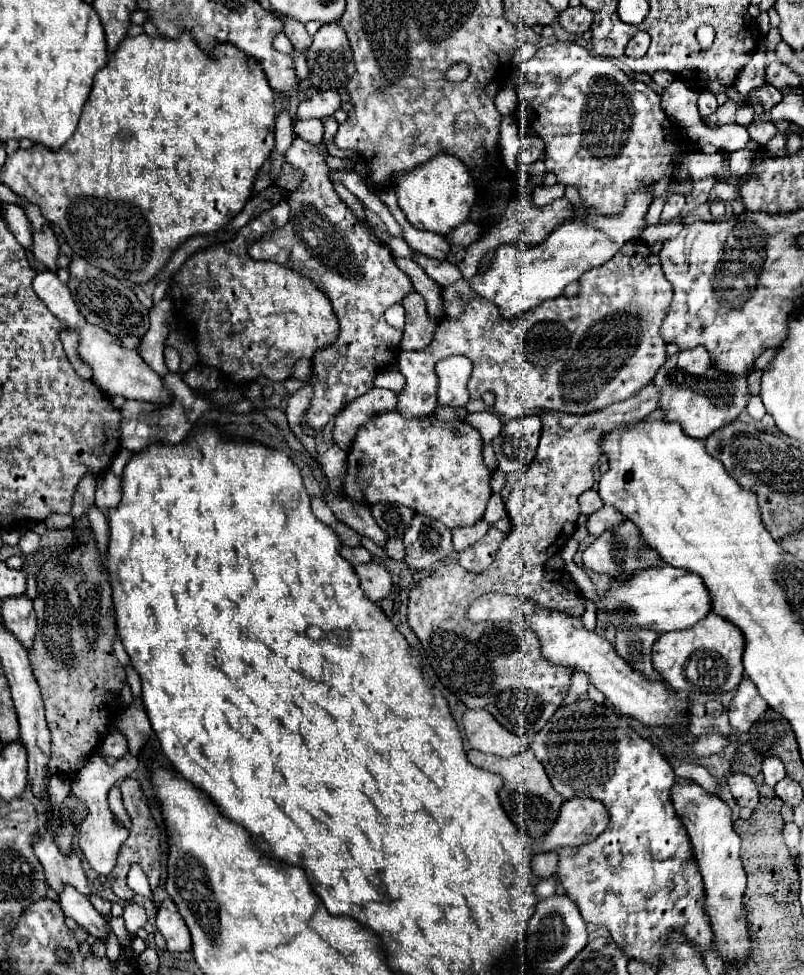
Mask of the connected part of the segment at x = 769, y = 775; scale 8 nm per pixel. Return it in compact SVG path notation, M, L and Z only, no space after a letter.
M769 757L763 761L763 775L765 775L765 783L773 789L785 777L785 767L779 759Z

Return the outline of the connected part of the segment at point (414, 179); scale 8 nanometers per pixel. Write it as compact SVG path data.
M437 155L429 163L401 175L393 189L401 211L415 229L431 231L443 237L451 235L459 225L469 221L469 213L475 203L475 183L467 167L453 155Z

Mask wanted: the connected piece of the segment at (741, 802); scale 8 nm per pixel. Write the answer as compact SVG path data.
M733 773L729 775L729 789L731 789L731 795L735 797L737 805L739 807L749 807L749 809L755 809L757 803L759 803L759 791L757 791L757 785L755 781L745 775L745 773Z

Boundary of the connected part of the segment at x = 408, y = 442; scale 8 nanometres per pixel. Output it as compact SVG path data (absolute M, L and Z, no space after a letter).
M397 409L383 411L371 417L365 425L361 425L353 447L347 457L347 473L341 483L341 493L351 503L359 505L377 505L377 503L395 503L405 505L417 515L429 517L433 521L441 521L447 529L467 527L483 519L489 497L493 495L489 481L491 471L485 467L483 457L483 439L477 429L473 429L467 421L441 421L435 415L427 417L403 417Z

